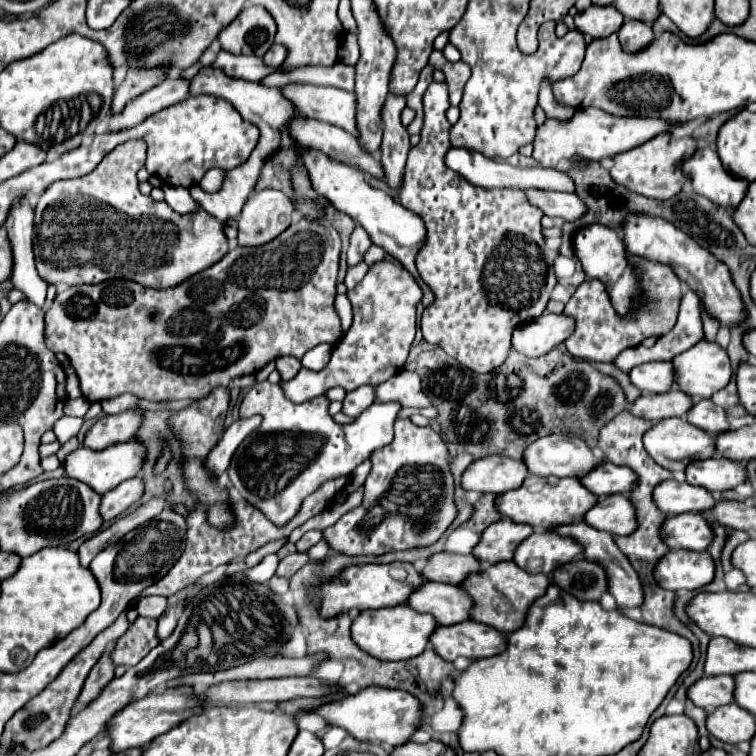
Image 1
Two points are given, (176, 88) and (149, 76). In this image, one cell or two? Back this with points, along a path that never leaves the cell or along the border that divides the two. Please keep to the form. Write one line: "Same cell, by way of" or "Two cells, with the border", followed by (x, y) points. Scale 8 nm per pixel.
Two cells, with the border (112, 114), (116, 114), (119, 110), (124, 109), (132, 99), (139, 97), (148, 89), (159, 85), (171, 74)

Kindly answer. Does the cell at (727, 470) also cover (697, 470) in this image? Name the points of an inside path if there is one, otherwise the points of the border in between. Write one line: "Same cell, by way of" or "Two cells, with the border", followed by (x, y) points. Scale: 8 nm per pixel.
Same cell, by way of (711, 476)

